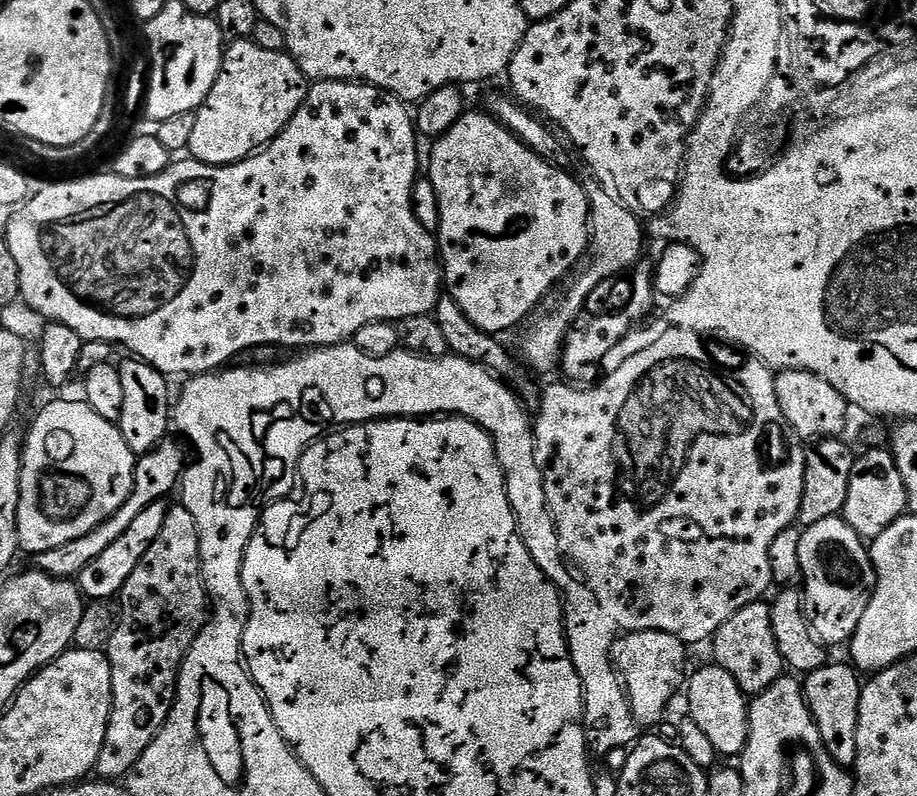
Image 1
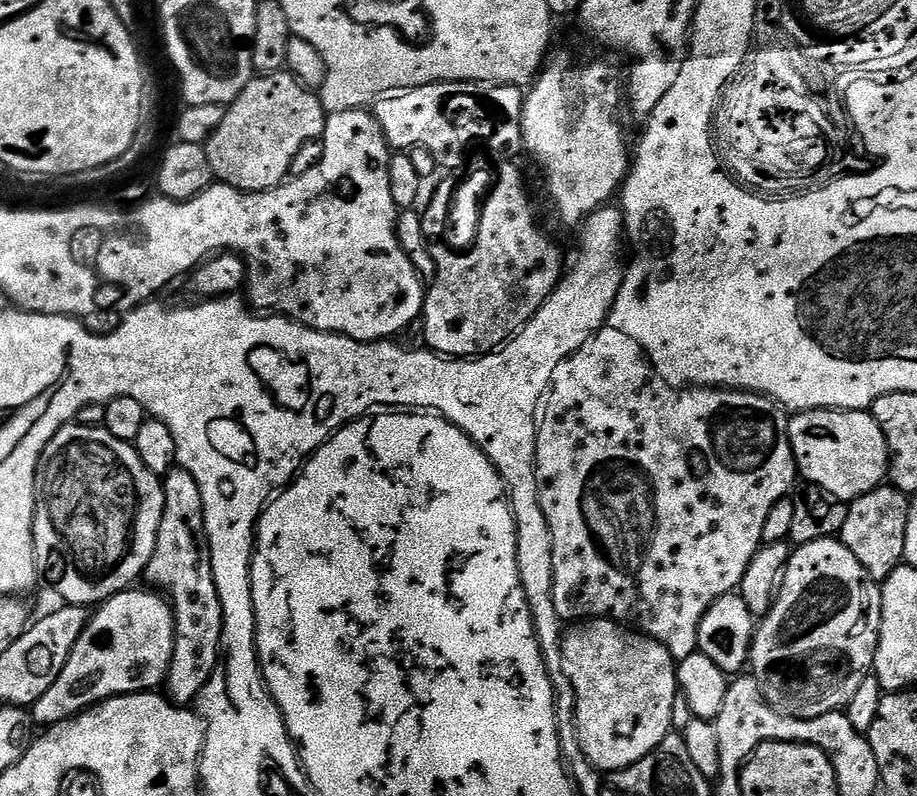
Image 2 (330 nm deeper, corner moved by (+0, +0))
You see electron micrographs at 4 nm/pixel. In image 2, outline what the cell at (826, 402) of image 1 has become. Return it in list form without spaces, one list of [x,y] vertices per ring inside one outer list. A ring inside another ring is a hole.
[[[819,408],[813,412],[795,413],[788,421],[788,441],[801,481],[818,486],[834,500],[851,502],[881,487],[888,475],[888,443],[878,422],[868,410],[837,410]]]

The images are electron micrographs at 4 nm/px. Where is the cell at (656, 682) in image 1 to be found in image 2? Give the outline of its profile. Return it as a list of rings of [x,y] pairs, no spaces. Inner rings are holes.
[[[585,620],[571,625],[560,637],[562,670],[572,687],[576,709],[576,737],[592,767],[604,774],[621,772],[637,764],[656,749],[673,731],[671,714],[678,693],[677,661],[664,644],[652,636],[614,620]]]

